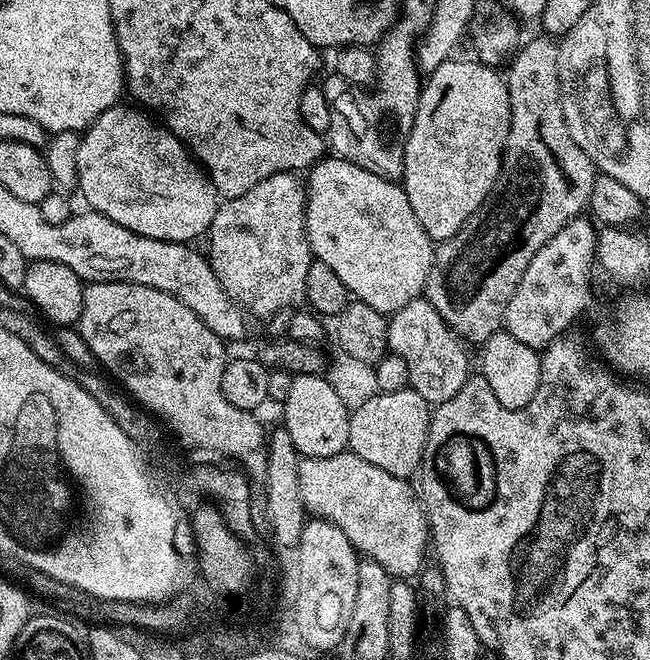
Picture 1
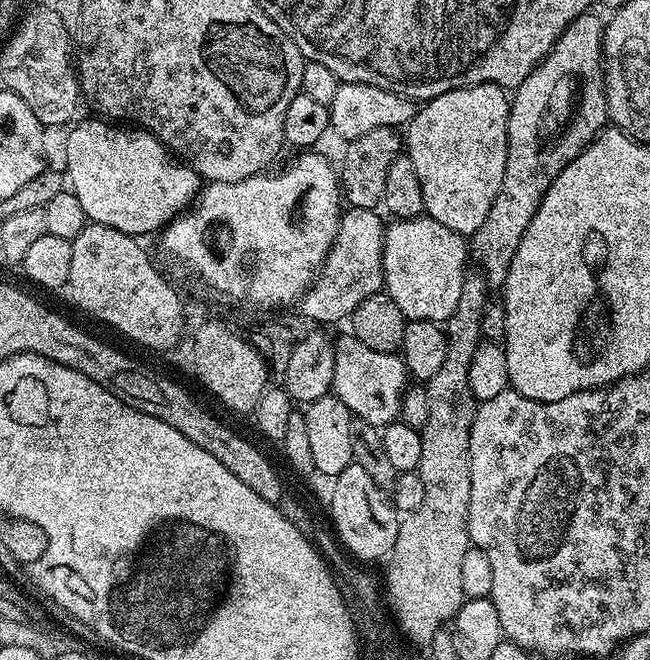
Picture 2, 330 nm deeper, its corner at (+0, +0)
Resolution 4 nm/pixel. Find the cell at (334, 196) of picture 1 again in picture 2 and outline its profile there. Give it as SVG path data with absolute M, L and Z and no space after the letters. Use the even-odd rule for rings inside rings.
M427 214L418 215L413 220L393 219L391 223L384 230L383 291L394 298L407 321L446 322L450 314L454 314L454 306L458 306L462 294L466 275L464 263L470 260L469 241Z

